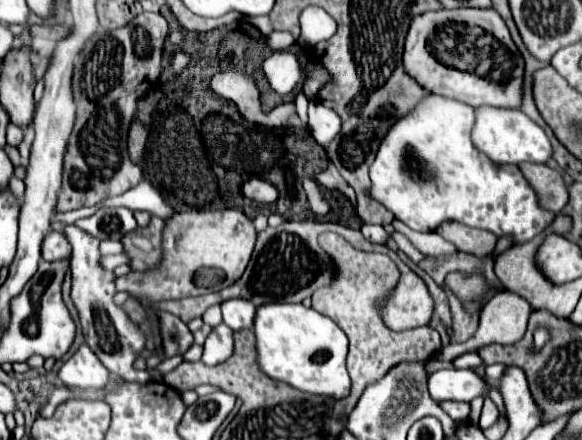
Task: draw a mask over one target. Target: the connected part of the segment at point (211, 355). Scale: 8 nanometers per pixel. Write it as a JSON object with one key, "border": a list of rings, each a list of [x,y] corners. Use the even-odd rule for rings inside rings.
{"border":[[[219,324],[217,328],[211,330],[207,342],[205,342],[205,352],[201,362],[203,364],[221,364],[231,356],[233,350],[233,330],[227,328],[225,324]]]}

